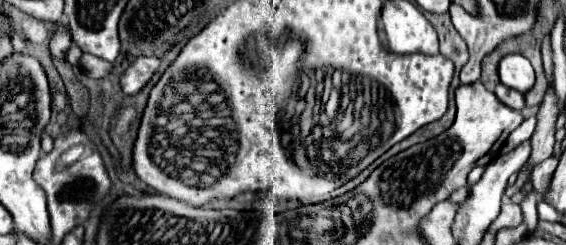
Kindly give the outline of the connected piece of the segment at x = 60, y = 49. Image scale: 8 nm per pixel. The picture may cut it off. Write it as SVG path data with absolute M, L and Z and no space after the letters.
M59 22L59 30L55 32L53 40L51 40L51 54L57 60L65 60L65 54L69 50L69 46L73 44L71 34L65 30L65 24Z

